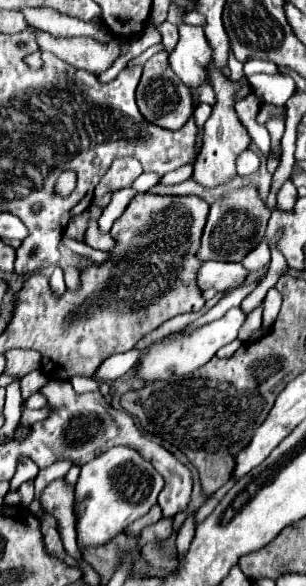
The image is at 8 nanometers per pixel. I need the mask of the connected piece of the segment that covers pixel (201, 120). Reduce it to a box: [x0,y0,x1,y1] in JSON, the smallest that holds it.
[194,102,212,152]

